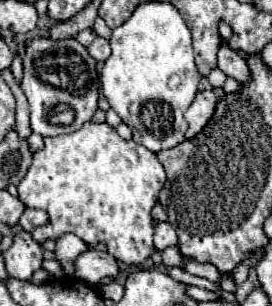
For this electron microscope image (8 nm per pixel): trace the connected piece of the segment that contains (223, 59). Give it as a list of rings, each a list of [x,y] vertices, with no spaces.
[[[226,43],[218,51],[218,69],[224,71],[228,77],[236,79],[238,83],[248,83],[250,81],[250,69],[244,57],[240,57],[234,49],[230,49]]]

